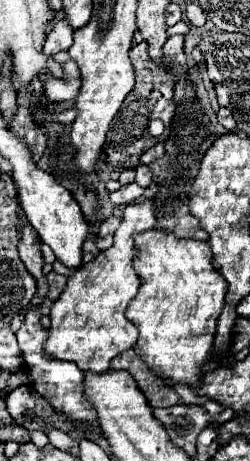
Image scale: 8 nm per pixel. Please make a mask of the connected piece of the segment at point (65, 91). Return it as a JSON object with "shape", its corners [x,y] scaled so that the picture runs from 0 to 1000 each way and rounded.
{"shape":[[[232,113],[216,126],[256,143],[264,174],[192,169],[192,178],[176,182],[176,195],[184,195],[192,213],[208,213],[208,217],[240,217],[240,221],[296,217],[304,204],[320,200],[320,152],[312,152],[304,134],[288,134],[272,113]]]}

